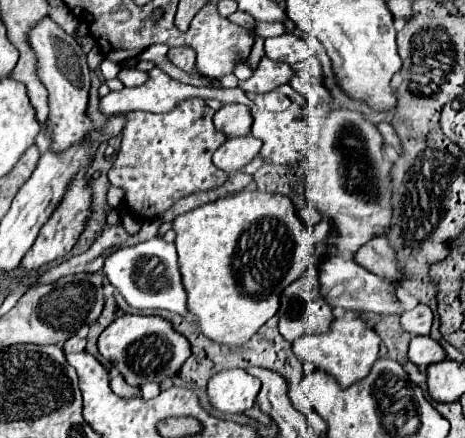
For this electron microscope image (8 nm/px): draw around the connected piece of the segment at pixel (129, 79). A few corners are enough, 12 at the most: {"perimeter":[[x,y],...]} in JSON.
{"perimeter":[[121,69],[119,79],[125,87],[139,87],[147,81],[145,71]]}

